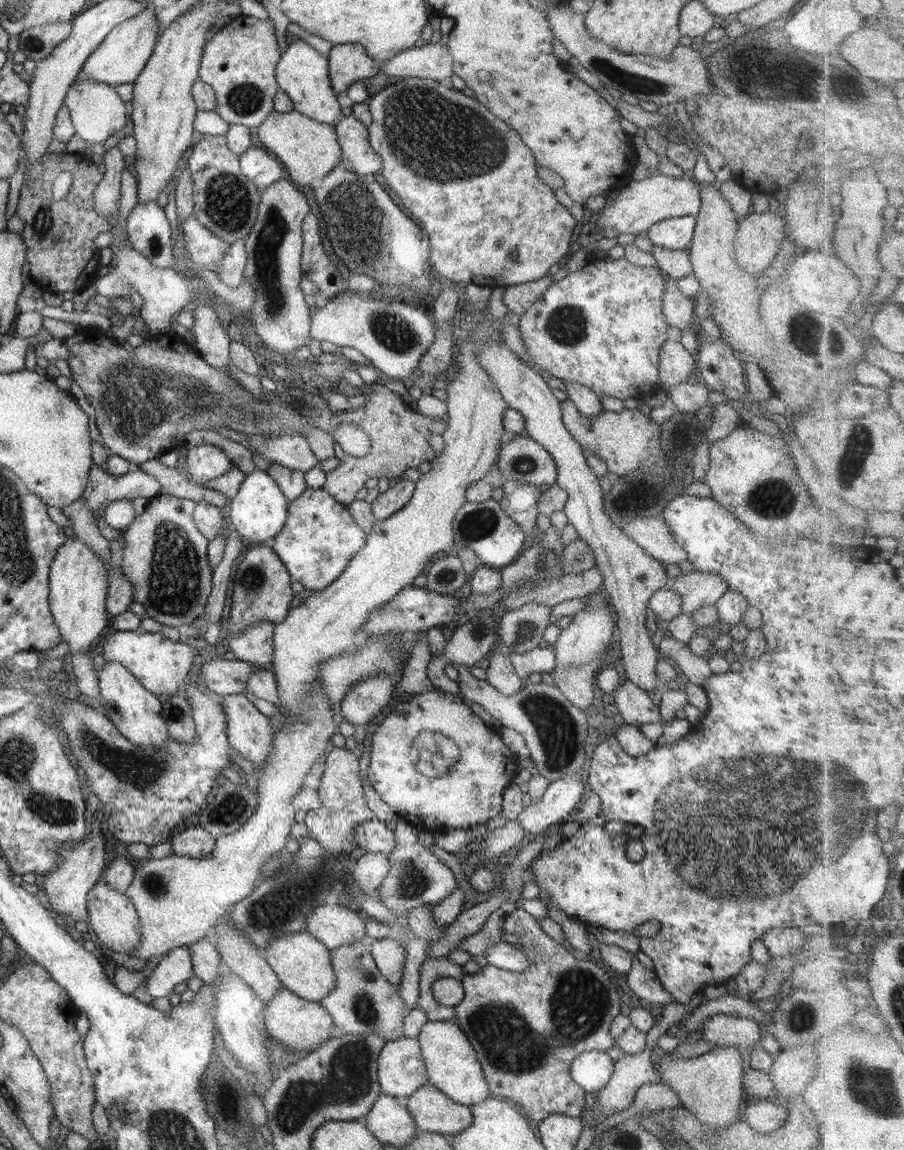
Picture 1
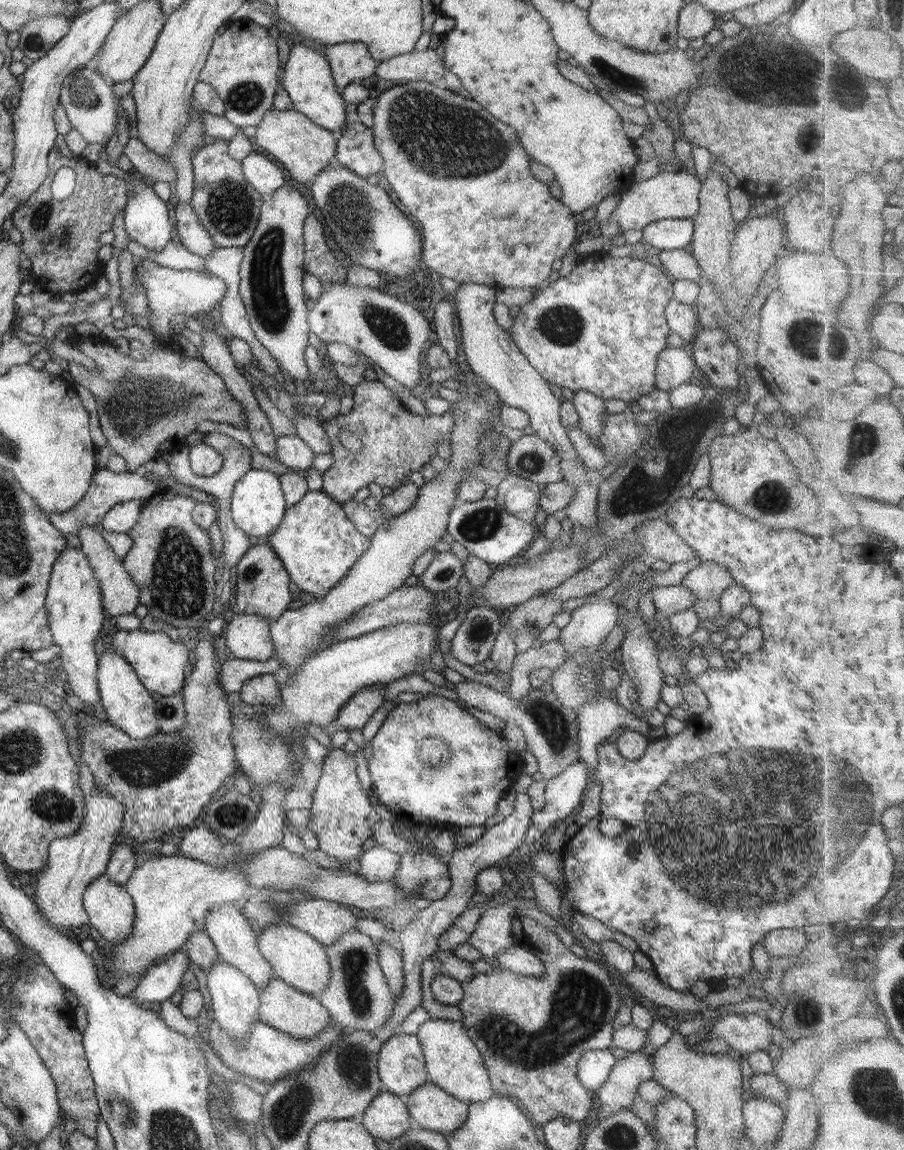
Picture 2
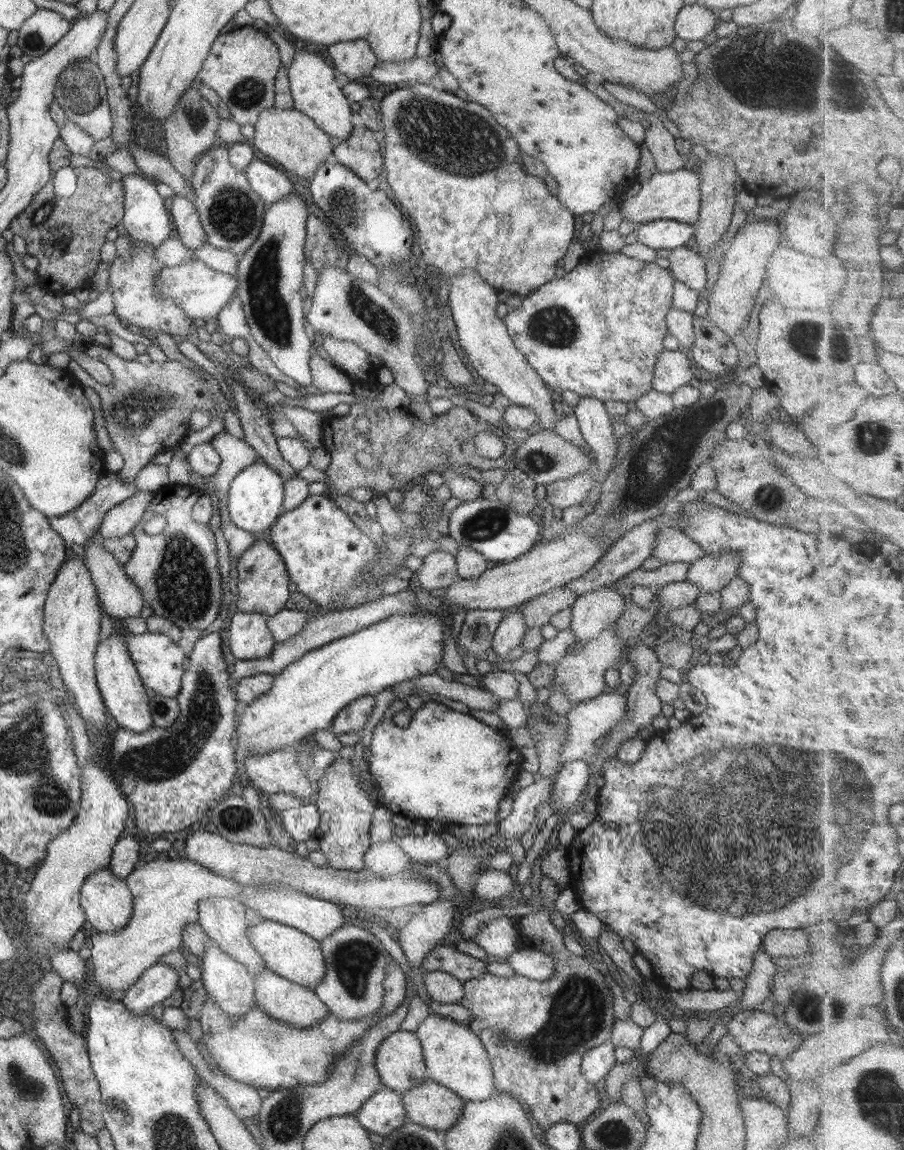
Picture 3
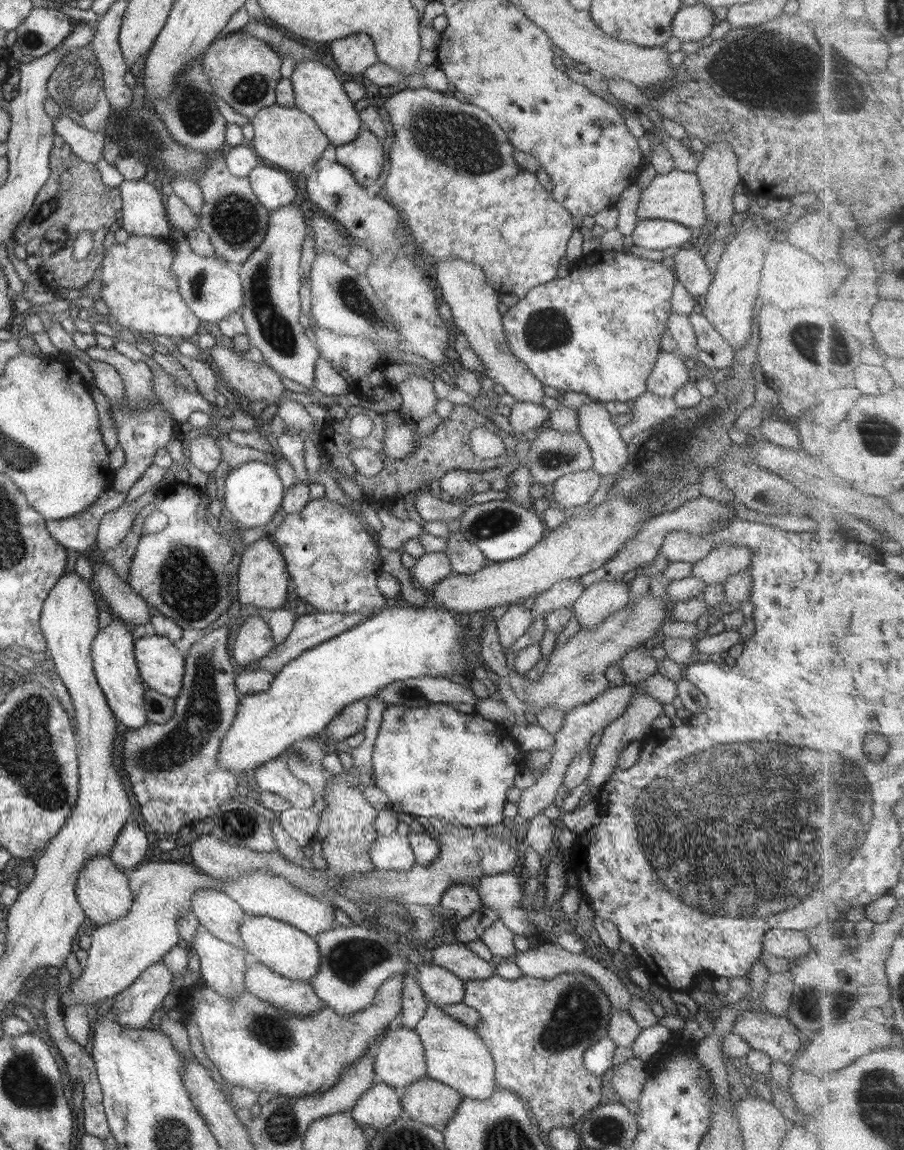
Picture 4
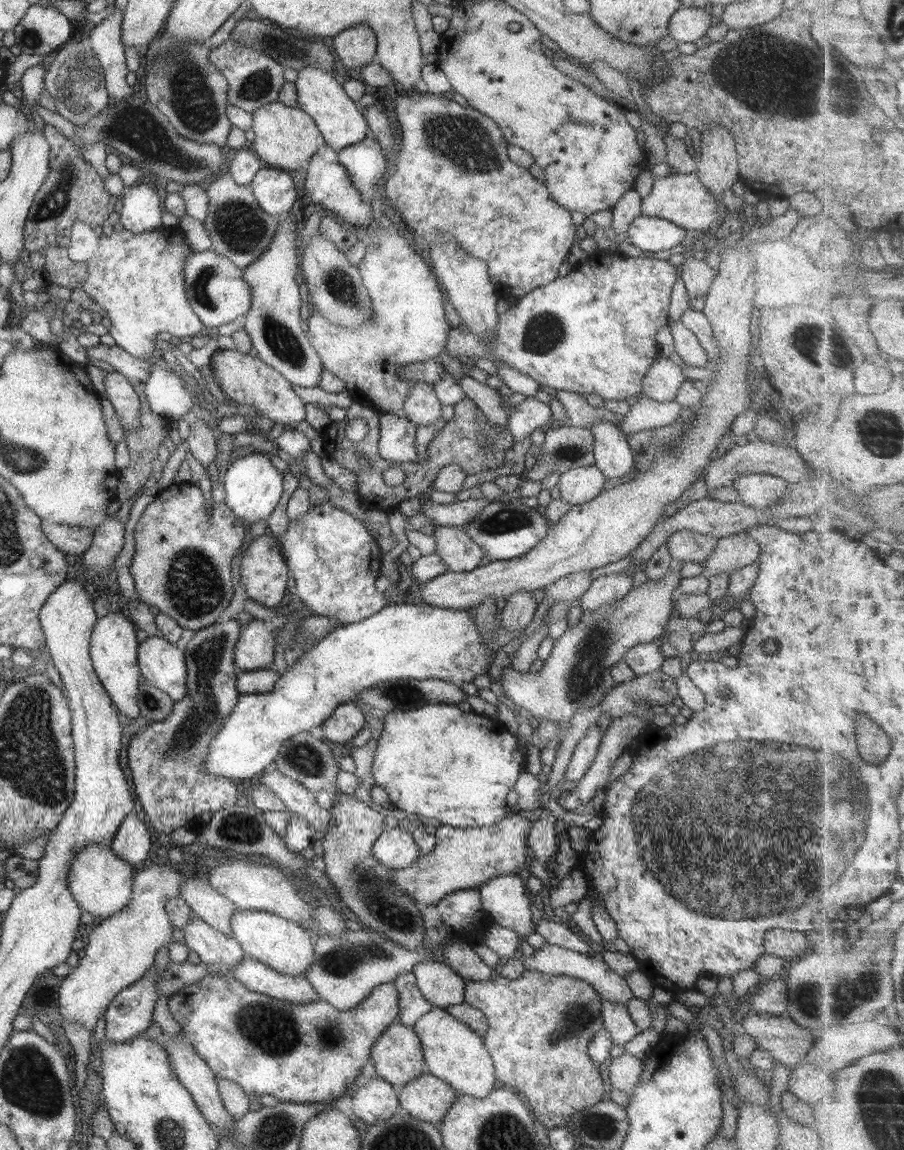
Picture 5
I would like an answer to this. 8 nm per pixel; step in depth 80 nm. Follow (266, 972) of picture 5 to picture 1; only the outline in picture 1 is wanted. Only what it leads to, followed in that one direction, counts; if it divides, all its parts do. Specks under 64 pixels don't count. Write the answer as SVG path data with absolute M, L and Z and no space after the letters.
M279 989L275 997L264 1005L264 1025L268 1035L276 1044L280 1044L286 1052L302 1056L314 1051L329 1038L333 1028L332 1018L327 1011L317 1002L309 1002L293 995L286 989Z

